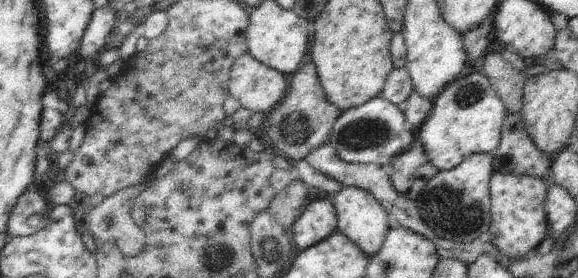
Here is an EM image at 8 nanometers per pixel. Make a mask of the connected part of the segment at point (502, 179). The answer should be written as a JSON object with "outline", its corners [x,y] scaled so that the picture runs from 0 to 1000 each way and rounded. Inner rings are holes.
{"outline":[[[856,619],[848,640],[849,809],[846,860],[863,906],[884,932],[903,928],[948,853],[945,770],[948,676],[936,640]]]}

